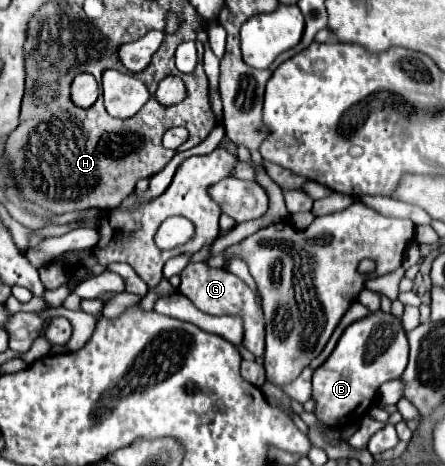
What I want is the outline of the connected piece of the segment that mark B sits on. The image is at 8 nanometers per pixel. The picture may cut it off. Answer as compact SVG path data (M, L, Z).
M377 309L375 313L351 323L341 335L331 357L313 373L315 415L333 429L347 425L353 413L355 421L363 419L375 403L379 387L391 379L399 379L405 371L407 355L407 333L399 317Z

